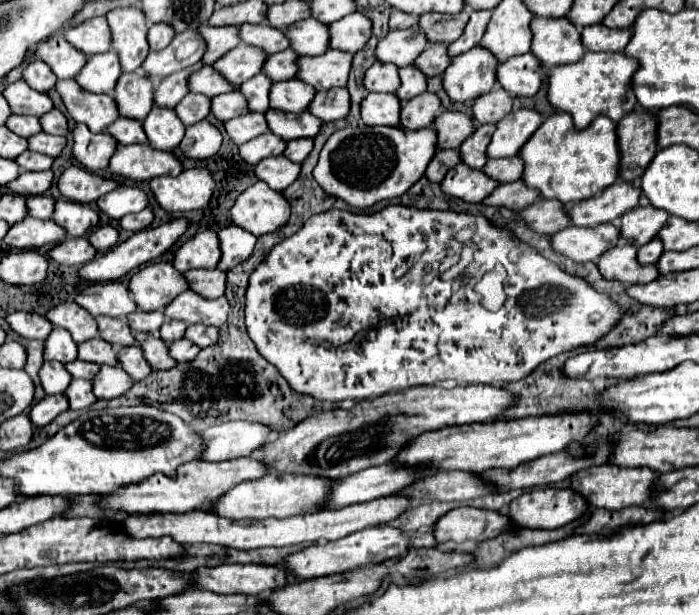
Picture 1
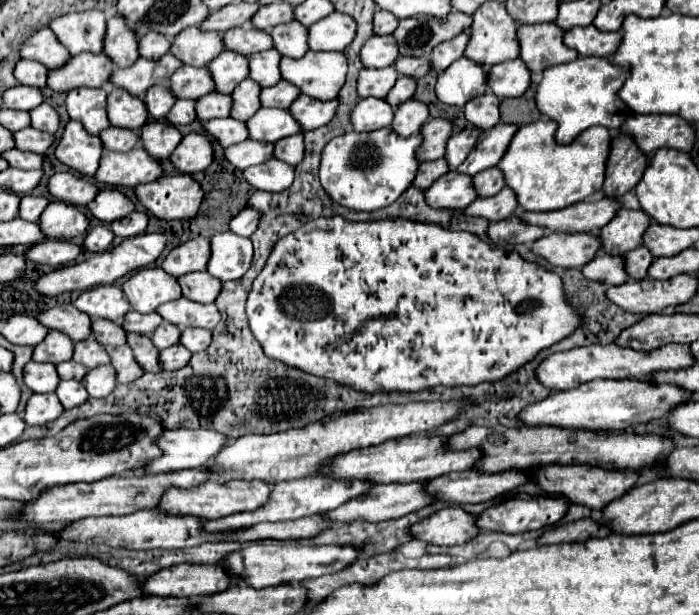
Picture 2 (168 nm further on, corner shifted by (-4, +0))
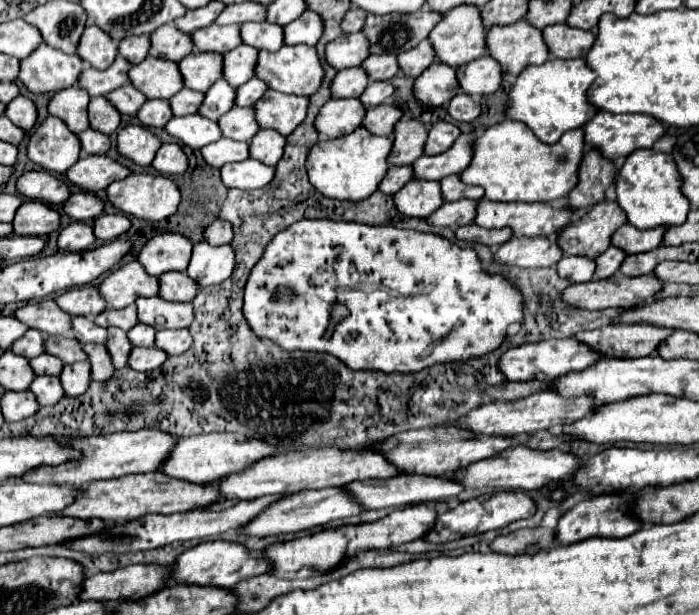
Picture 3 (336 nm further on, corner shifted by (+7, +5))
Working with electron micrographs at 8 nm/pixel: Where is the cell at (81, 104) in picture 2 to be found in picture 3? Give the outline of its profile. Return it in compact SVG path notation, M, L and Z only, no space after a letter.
M73 85L53 95L53 99L49 101L49 113L61 117L73 133L81 133L89 129L87 103L89 103L89 93Z

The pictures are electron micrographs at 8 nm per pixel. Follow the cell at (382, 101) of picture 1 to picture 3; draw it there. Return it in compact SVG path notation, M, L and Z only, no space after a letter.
M331 99L321 107L315 127L325 137L341 137L361 127L367 107L359 99Z

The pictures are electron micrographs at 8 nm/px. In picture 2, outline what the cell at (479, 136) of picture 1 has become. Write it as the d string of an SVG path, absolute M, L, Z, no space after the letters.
M470 126L470 128L464 128L450 136L450 140L446 144L446 154L444 154L450 168L460 166L460 162L464 162L464 158L470 154L470 150L476 144L480 134L482 134L482 130Z

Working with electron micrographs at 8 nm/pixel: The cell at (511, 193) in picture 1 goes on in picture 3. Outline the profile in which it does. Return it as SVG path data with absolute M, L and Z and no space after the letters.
M461 199L461 201L453 201L453 203L443 203L427 221L431 225L437 225L437 227L443 227L443 225L461 227L465 223L475 221L477 205L479 205L479 201L473 201L473 199Z

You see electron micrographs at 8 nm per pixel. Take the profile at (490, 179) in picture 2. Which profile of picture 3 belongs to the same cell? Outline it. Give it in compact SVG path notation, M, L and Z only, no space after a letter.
M449 175L441 181L441 191L443 191L443 199L445 201L457 201L457 199L481 199L483 197L483 189L479 185L465 185L461 181L459 175Z

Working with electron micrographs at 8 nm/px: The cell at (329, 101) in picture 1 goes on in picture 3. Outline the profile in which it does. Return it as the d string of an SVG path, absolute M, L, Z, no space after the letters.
M277 91L265 93L261 101L257 101L257 123L263 129L277 129L283 135L293 133L301 121L307 117L309 97L293 97Z

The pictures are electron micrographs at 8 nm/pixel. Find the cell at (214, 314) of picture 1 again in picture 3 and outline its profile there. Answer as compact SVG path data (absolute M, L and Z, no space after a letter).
M159 295L155 297L141 297L135 301L137 315L141 323L147 323L155 329L179 329L189 327L195 319L193 303L173 303L165 301Z

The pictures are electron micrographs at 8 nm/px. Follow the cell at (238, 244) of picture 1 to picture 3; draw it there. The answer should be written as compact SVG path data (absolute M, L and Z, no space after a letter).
M205 239L193 245L193 257L187 275L201 287L225 281L235 269L235 251L231 245L209 245Z

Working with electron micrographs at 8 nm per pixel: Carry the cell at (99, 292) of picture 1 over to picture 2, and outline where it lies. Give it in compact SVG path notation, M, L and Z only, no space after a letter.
M96 286L86 292L82 292L76 300L74 306L88 314L92 320L94 318L106 318L106 320L120 320L128 310L130 304L124 298L122 290L118 286Z

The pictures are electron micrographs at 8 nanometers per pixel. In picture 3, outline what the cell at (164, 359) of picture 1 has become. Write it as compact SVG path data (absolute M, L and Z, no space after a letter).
M109 327L109 337L107 337L107 349L109 355L113 359L115 369L123 369L129 363L129 351L133 349L133 345L127 339L127 333L123 329L117 327Z

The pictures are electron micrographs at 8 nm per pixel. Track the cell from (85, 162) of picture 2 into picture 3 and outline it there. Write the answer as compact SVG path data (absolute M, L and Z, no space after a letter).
M49 115L31 135L27 155L33 163L53 173L67 173L81 153L81 141L59 117Z

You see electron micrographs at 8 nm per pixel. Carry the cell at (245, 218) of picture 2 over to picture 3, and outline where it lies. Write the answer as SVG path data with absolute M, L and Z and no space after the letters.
M215 219L207 229L205 229L205 239L211 245L223 245L223 243L231 243L233 239L233 225L225 219Z

